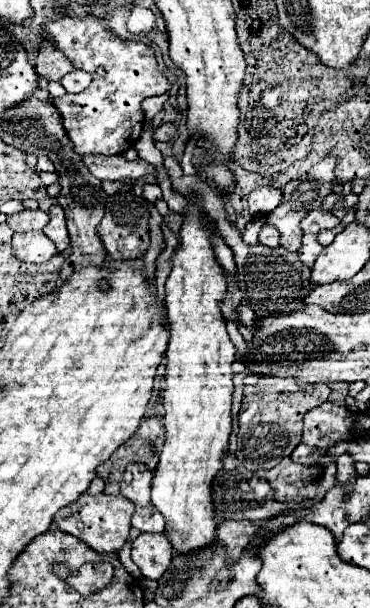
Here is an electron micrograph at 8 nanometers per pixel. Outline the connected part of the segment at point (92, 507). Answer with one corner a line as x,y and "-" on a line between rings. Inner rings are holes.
84,493
74,505
58,511
58,515
54,517
54,523
60,531
78,537
96,553
110,555
110,553
118,553
126,545
126,541
130,539
132,513
134,513
134,505
128,499
122,499
122,495
110,497
104,493
102,495

